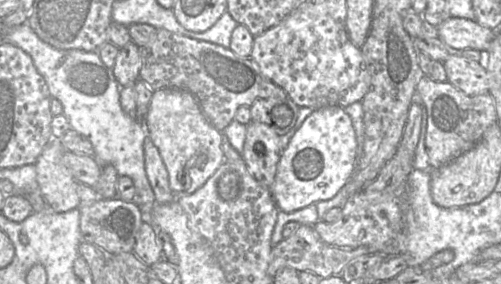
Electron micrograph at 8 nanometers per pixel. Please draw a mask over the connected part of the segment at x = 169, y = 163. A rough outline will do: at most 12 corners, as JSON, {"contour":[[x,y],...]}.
{"contour":[[186,90],[153,92],[145,116],[175,195],[224,161],[222,133]]}

